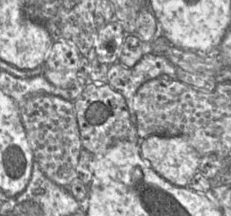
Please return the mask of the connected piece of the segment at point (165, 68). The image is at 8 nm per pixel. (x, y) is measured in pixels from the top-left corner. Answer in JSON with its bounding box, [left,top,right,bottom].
[120,53,176,113]

